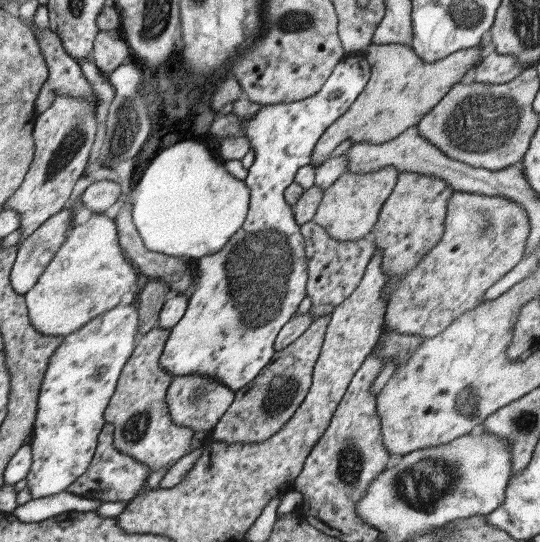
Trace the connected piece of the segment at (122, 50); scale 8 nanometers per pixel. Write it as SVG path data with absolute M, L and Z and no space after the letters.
M99 31L93 44L91 59L103 74L109 74L131 58L129 45L119 33Z

